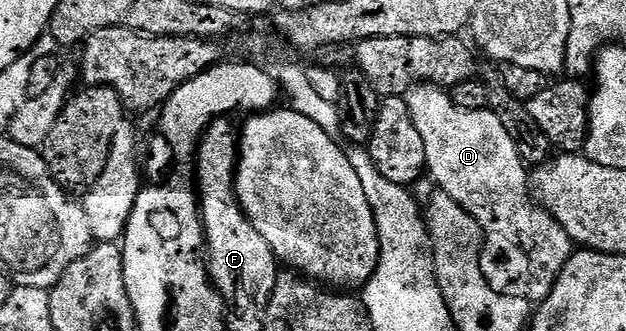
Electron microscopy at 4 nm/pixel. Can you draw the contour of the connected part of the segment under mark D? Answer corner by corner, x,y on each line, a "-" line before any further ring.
423,83
410,90
406,102
412,115
412,123
416,123
416,131
420,131
420,139
424,139
424,155
429,180
441,192
452,195
472,219
482,228
482,258
480,267
486,282
497,293
508,297
519,297
531,303
541,302
549,295
554,280
570,261
576,246
571,241
568,231
560,227
560,223
548,210
542,208
532,192
532,177
526,173
526,165
522,162
523,150
513,141
500,120
488,108
480,111
464,111
452,103
449,92
445,88

